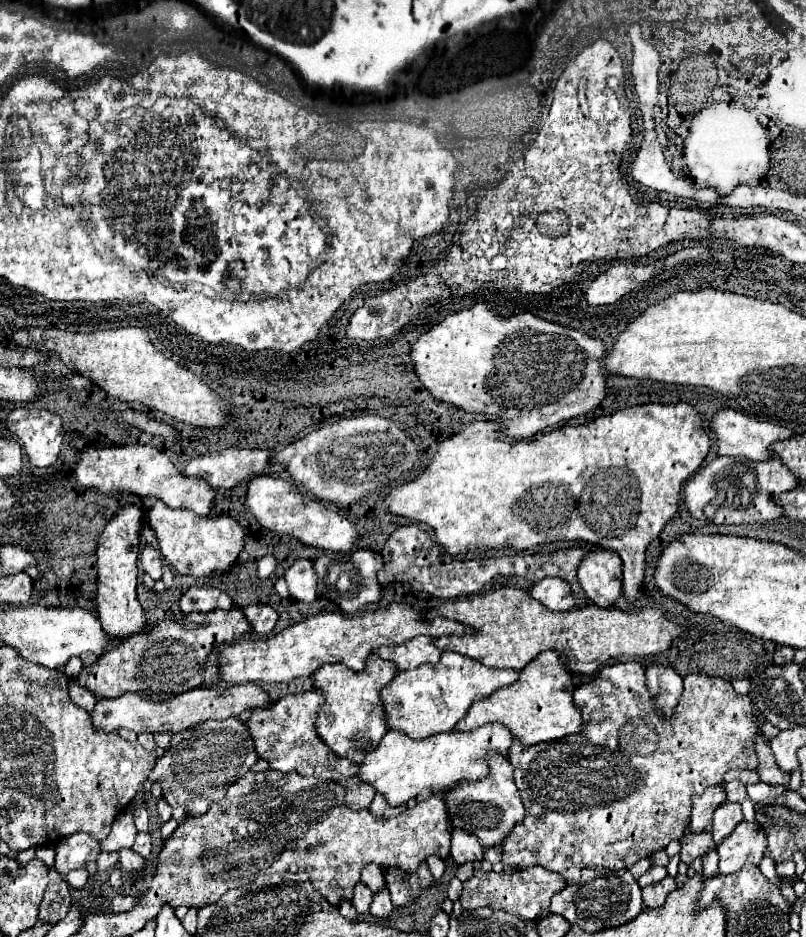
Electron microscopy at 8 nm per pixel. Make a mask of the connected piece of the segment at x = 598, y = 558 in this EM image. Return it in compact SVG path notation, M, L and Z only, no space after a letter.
M594 549L580 561L578 583L600 609L610 607L622 593L622 561L616 553Z

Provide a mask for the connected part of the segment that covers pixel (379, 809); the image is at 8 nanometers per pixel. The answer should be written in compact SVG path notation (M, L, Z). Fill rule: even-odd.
M376 793L372 803L370 803L370 807L368 807L368 811L370 811L372 815L376 815L376 817L391 818L400 814L401 809L390 807L388 801L384 799L384 795Z

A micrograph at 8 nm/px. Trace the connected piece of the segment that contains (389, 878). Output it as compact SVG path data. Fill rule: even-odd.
M422 863L418 867L418 871L414 871L414 873L400 871L400 867L384 867L384 879L386 879L386 887L392 895L392 903L396 907L410 903L412 899L416 899L420 895L420 891L424 887L434 883L434 877L430 875L426 863Z

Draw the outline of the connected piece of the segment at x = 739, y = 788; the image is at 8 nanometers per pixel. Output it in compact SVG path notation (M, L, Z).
M740 781L724 783L724 789L726 789L726 799L728 799L728 801L742 803L742 801L746 799L746 785L740 783Z

